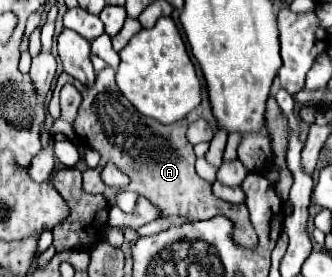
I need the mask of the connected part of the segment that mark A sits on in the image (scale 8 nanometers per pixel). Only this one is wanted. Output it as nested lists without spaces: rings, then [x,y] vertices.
[[[104,67],[96,75],[96,81],[88,87],[76,79],[72,79],[68,73],[60,73],[56,89],[52,93],[54,97],[48,103],[48,113],[54,119],[58,119],[58,115],[60,115],[58,95],[66,83],[72,83],[82,93],[82,105],[80,105],[78,117],[74,121],[74,131],[84,145],[96,149],[102,155],[100,165],[96,169],[84,171],[86,193],[104,193],[108,197],[108,201],[114,205],[118,191],[104,187],[104,183],[100,179],[100,171],[104,169],[106,163],[116,163],[126,175],[130,175],[130,185],[126,187],[126,191],[136,191],[138,195],[144,195],[146,199],[150,199],[154,205],[158,205],[162,209],[164,217],[186,215],[190,221],[200,221],[200,219],[224,215],[234,223],[234,241],[238,241],[244,247],[254,247],[258,243],[256,233],[248,219],[248,207],[218,199],[212,193],[212,183],[198,177],[198,173],[194,169],[194,163],[196,163],[194,147],[186,139],[186,129],[188,129],[186,119],[180,119],[174,125],[162,125],[162,123],[138,113],[138,109],[134,109],[134,105],[130,101],[126,101],[126,97],[116,87],[112,67]]]

